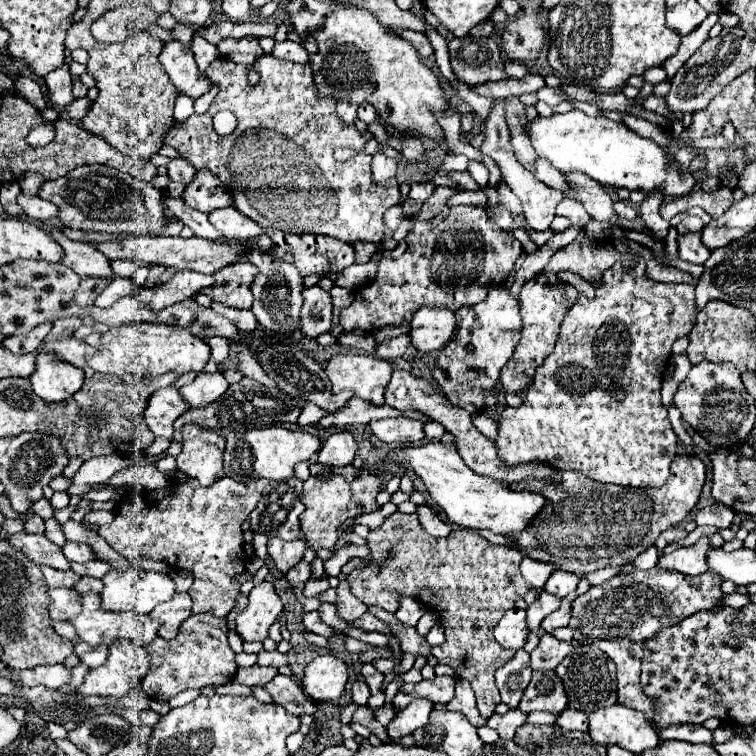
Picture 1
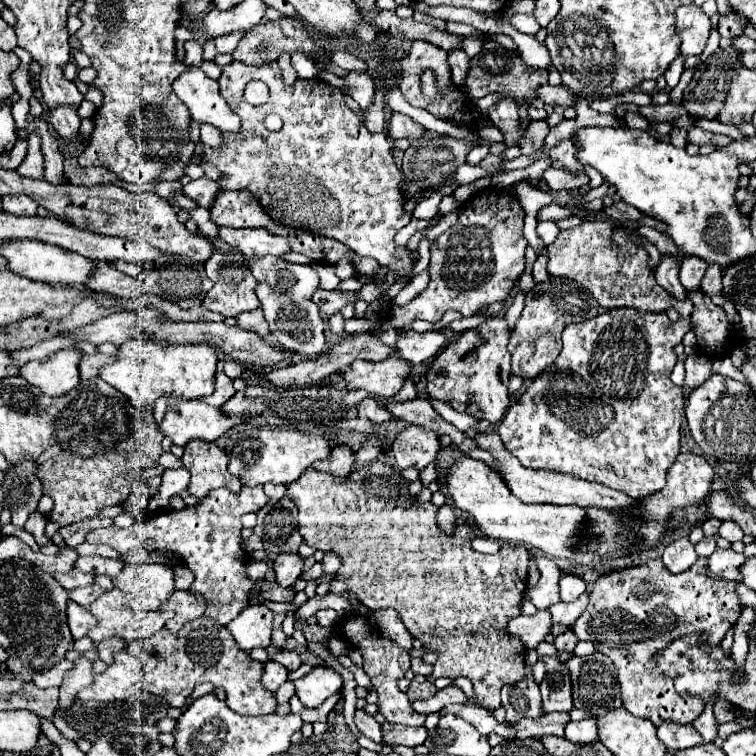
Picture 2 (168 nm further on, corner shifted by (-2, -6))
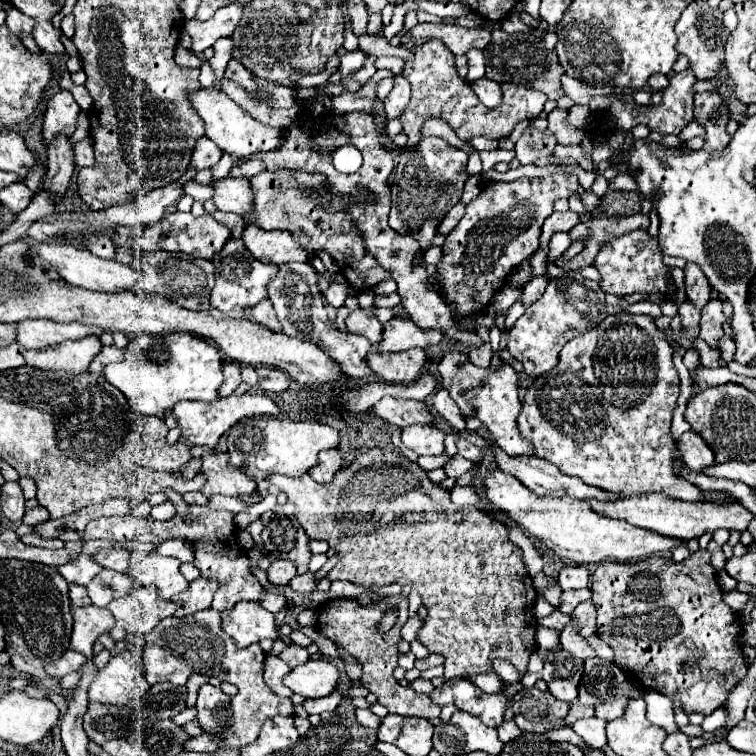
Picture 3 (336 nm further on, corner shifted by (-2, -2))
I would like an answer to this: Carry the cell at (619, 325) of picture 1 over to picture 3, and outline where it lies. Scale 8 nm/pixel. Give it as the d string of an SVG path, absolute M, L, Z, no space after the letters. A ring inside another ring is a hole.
M622 310L616 316L604 318L598 326L584 330L580 336L572 338L568 342L568 346L562 348L558 366L554 366L550 372L538 376L534 380L534 384L528 388L528 392L526 392L526 404L522 402L522 410L520 410L520 416L518 416L516 424L518 424L520 436L532 444L534 456L538 456L538 458L542 458L542 460L558 466L558 470L562 474L582 478L582 482L586 482L590 486L598 486L598 488L608 490L608 492L624 492L624 494L662 492L666 496L676 496L676 498L682 498L682 500L700 500L700 496L702 496L704 490L698 488L696 484L690 484L684 478L674 476L674 472L672 472L672 453L674 452L676 442L670 436L670 424L672 424L672 412L678 406L678 394L680 394L680 378L678 378L678 372L676 372L674 364L672 364L672 344L666 340L664 332L660 332L660 328L656 326L656 322L654 322L652 316L632 314L632 312Z

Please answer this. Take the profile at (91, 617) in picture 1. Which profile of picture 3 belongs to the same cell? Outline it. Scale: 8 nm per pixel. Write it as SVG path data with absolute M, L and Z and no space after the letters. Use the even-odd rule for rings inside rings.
M138 586L124 598L112 600L106 608L116 618L114 628L108 632L112 640L124 640L130 634L150 634L160 620L176 612L176 604L158 598L154 586Z

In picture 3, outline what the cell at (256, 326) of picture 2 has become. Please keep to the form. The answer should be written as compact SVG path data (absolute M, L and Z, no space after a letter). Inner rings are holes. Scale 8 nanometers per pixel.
M262 300L256 306L252 306L252 318L270 330L276 330L276 332L280 330L280 322L278 322L278 318L272 310L272 304L268 300Z

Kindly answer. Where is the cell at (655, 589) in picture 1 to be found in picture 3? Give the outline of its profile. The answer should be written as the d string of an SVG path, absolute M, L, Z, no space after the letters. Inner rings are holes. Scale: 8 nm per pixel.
M696 550L688 560L678 564L664 556L644 558L636 564L606 560L592 574L592 604L598 614L596 634L614 650L614 664L636 676L646 690L680 702L686 714L712 714L726 702L728 690L746 674L744 658L734 648L734 638L740 634L740 618L724 602L716 578L718 572L710 564L708 550Z

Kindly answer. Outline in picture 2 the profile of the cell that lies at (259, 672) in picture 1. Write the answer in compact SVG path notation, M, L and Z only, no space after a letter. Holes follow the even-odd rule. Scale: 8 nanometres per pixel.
M268 660L268 662L264 664L264 678L262 678L262 684L264 684L268 690L276 692L278 686L284 684L286 680L288 680L288 670L286 670L282 664L272 662L272 660Z

